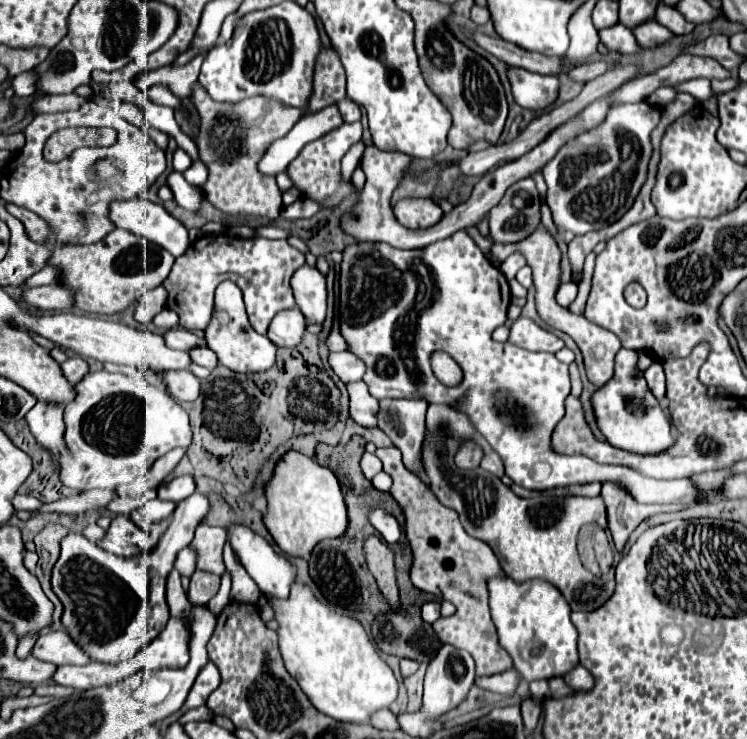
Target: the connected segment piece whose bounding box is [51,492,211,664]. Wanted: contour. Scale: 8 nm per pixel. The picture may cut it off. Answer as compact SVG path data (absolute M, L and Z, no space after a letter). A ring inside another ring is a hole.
M195 492L177 504L165 536L161 536L159 544L151 552L151 570L149 554L119 558L87 540L81 532L69 532L63 538L61 556L53 568L51 584L65 606L61 618L65 630L89 656L93 656L93 660L115 664L131 658L165 628L170 618L166 602L167 574L173 570L177 552L191 544L195 528L207 516L209 508L211 502L201 492Z

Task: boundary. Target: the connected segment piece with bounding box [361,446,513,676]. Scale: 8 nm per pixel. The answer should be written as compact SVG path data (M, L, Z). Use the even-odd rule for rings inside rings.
M395 446L379 448L375 454L369 454L369 452L363 454L361 470L369 480L373 480L373 476L381 472L381 462L383 462L383 470L393 478L391 496L401 504L405 512L405 518L407 518L405 534L413 550L411 582L423 592L431 592L437 598L453 602L457 608L453 616L439 618L433 624L437 636L445 644L453 644L461 650L467 650L475 660L477 676L493 676L493 674L511 670L513 660L509 652L499 644L497 630L489 610L487 582L491 576L505 576L495 552L491 550L489 544L469 536L463 530L458 514L453 512L453 509L441 506L433 490L403 466L399 448ZM427 566L429 566L429 574L427 574Z

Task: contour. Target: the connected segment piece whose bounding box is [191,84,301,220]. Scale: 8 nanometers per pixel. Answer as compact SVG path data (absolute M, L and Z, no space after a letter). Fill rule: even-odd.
M199 84L193 88L191 98L201 116L201 128L195 142L201 160L209 166L209 178L203 186L205 198L229 216L279 218L283 208L281 190L273 176L257 172L257 160L271 142L293 128L301 118L301 112L297 112L297 108L281 108L281 104L273 104L273 100L265 98L249 98L241 100L241 104L215 102Z

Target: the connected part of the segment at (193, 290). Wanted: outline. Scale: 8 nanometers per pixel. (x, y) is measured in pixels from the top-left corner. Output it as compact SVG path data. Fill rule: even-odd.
M205 234L175 260L169 278L163 282L169 292L167 306L179 314L179 324L183 328L205 330L213 318L215 288L223 280L233 280L243 292L253 330L265 334L275 314L297 306L291 288L291 276L301 266L305 266L305 254L293 248L287 240L241 240L225 234Z

